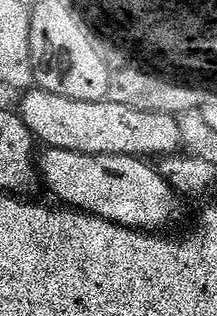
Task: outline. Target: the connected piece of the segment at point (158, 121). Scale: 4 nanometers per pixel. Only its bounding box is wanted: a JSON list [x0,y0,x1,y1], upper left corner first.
[18,90,182,158]

